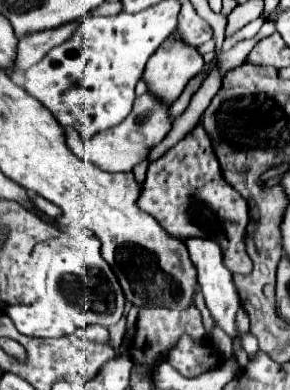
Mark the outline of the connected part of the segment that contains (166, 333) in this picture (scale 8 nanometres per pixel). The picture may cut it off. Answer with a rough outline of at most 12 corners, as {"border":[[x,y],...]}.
{"border":[[195,305],[145,307],[131,345],[133,361],[161,363],[183,333],[205,335]]}

